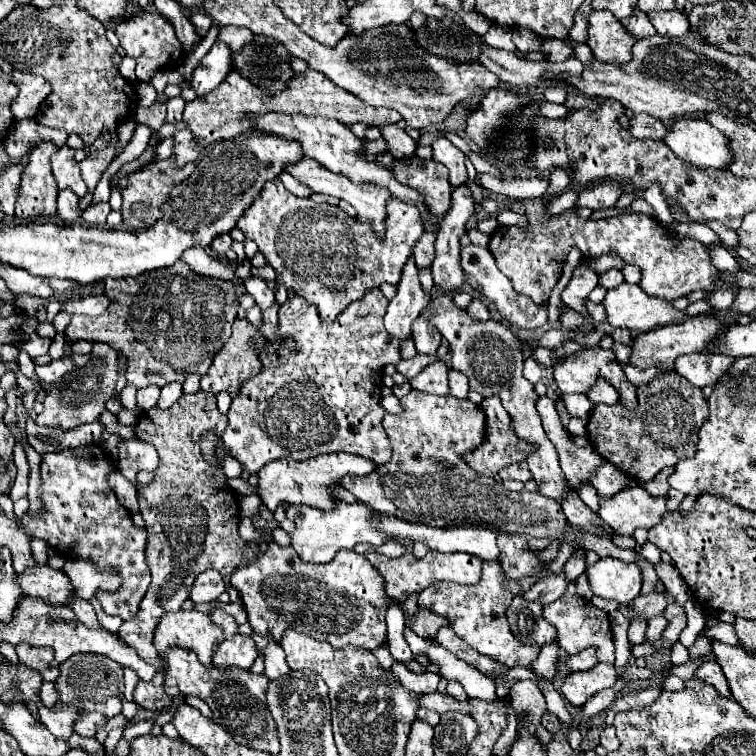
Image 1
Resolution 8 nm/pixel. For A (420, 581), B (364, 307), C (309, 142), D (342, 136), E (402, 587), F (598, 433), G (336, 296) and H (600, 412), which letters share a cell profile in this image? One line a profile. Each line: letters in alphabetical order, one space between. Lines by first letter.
A E
B
C D
F H
G

